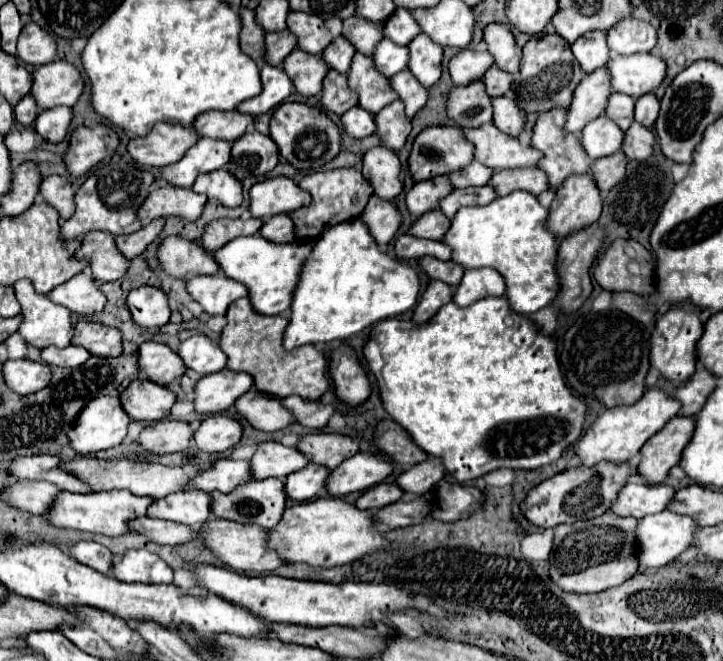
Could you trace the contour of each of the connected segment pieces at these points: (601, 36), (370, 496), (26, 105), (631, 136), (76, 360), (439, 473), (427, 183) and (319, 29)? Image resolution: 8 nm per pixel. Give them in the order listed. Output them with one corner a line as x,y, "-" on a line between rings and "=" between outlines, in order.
593,30
581,36
573,46
573,56
581,64
583,72
593,72
609,62
609,46
607,46
607,34
=
377,484
373,488
369,488
357,502
355,506
361,508
361,510
381,510
397,500
401,500
403,496
403,490
397,486
397,484
=
29,94
25,96
17,106
15,106
15,118
17,122
21,122
23,126
31,126
37,118
37,102
35,98
=
633,122
631,128
625,132
623,140
623,152
629,160
647,160
653,154
655,148
655,136
649,128
=
75,344
67,346
67,348
57,348
57,346
49,346
41,350
41,356
47,364
55,364
55,366
69,366
75,368
79,364
83,364
85,360
91,358
91,354
85,348
79,348
=
431,456
427,458
425,462
421,464
415,464
413,468
405,470
399,478
397,478
397,484
405,490
405,492
411,492
411,494
429,494
439,480
445,478
445,466
441,462
441,458
437,456
=
435,176
433,180
421,180
407,192
407,208
413,216
423,216
429,210
439,208
439,200
449,196
453,186
447,176
=
291,12
287,28
297,36
297,46
309,54
321,54
333,40
325,22
319,16
309,16
307,12

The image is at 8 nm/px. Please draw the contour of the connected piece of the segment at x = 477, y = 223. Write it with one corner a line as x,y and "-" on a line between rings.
517,190
487,206
461,208
443,242
453,250
453,262
463,268
489,266
501,272
511,308
521,314
535,314
549,306
561,290
557,272
557,238
547,230
547,216
549,210
539,204
537,196

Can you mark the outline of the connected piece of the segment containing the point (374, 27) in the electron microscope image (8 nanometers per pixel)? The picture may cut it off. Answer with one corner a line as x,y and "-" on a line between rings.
351,16
343,20
343,36
355,44
365,56
373,56
377,44
383,38
383,24
361,20
361,16

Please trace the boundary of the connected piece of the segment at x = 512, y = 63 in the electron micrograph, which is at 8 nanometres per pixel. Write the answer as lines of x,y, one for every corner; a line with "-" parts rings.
489,24
483,30
483,40
487,42
489,52
493,54
495,66
499,66
501,70
509,72
509,74
517,74
519,72
519,48
517,42
511,34
511,30
505,24

